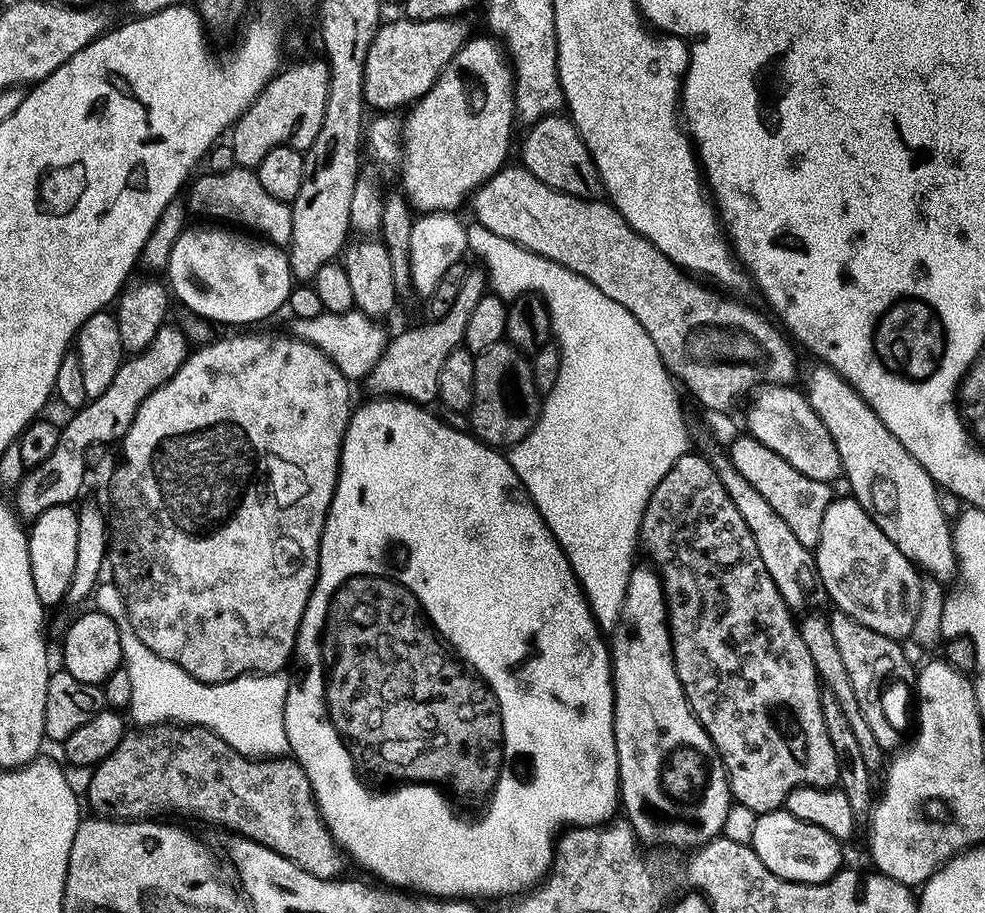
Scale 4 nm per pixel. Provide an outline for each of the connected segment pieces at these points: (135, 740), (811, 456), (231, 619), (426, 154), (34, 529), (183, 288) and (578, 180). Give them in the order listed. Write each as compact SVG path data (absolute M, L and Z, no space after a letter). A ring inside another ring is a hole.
M169 722L143 730L125 731L124 737L118 742L116 749L107 758L95 765L91 772L92 777L88 780L88 804L96 811L93 813L97 817L108 818L113 813L116 813L124 818L144 818L149 814L160 814L156 812L190 812L194 816L202 816L206 820L214 820L218 824L225 824L226 827L233 828L231 830L233 833L245 836L248 840L258 842L262 846L282 854L282 858L290 858L290 862L294 862L294 866L302 866L302 870L306 870L306 874L314 874L314 878L335 880L343 873L340 871L344 868L344 860L346 861L345 853L335 837L330 834L330 830L325 826L323 818L320 817L320 811L310 786L310 778L306 774L304 767L294 758L253 758L244 756L238 750L231 748L221 736L214 734L208 728L181 726Z
M792 386L761 387L748 408L747 435L770 446L774 454L786 458L796 470L808 478L827 484L836 479L839 481L842 476L840 455L829 431L826 426L822 426L818 414L814 414L814 410L808 405L807 395L803 391L795 392L794 389Z
M248 332L248 333L246 333L246 334L245 334L245 336L224 336L224 337L222 337L222 338L221 338L221 340L216 340L216 341L214 341L214 342L213 342L213 344L208 344L208 345L206 345L206 346L205 346L205 348L200 348L200 349L198 349L198 350L197 350L197 352L196 352L196 349L195 349L195 351L193 351L193 352L192 352L192 353L191 353L191 355L189 355L189 357L188 357L188 359L187 359L187 360L185 360L185 361L184 361L184 365L182 365L182 366L181 366L181 368L180 368L180 369L179 369L179 370L177 370L177 372L175 372L175 373L174 373L174 374L173 374L173 376L172 376L172 377L171 377L171 378L170 378L170 379L169 379L169 380L168 380L168 381L167 381L167 382L165 382L165 384L163 384L163 385L162 385L162 386L158 386L158 390L154 390L154 391L153 391L153 392L152 392L152 393L150 393L150 394L149 394L149 395L148 395L148 397L146 397L146 399L144 399L144 401L143 401L143 402L142 402L142 406L141 406L141 407L140 407L140 409L139 409L139 410L138 410L138 414L137 414L137 415L136 415L136 417L135 417L135 418L134 418L134 422L133 422L133 423L132 423L132 425L131 425L131 426L130 426L130 430L129 430L129 431L128 431L128 433L126 433L126 435L124 435L124 439L123 439L123 441L122 441L122 447L124 447L124 457L122 457L122 458L121 458L121 460L120 460L120 465L118 465L118 466L117 466L117 468L116 468L116 473L114 473L114 474L113 474L113 476L112 476L112 508L113 508L113 510L114 510L114 511L116 511L116 517L114 517L114 516L112 516L112 517L111 517L111 520L110 520L110 539L109 539L109 542L108 542L108 546L107 546L107 561L106 561L106 564L107 564L107 567L108 567L108 568L109 568L109 569L110 569L110 568L111 568L111 567L112 567L112 576L113 576L113 578L112 578L112 577L111 577L111 579L112 579L112 580L113 580L113 581L114 581L114 584L115 584L115 587L117 587L117 588L119 588L119 590L120 590L120 592L121 592L121 594L123 594L123 596L124 596L124 601L125 601L125 602L126 602L126 606L127 606L127 607L128 607L128 620L129 620L129 621L130 621L130 624L131 624L131 627L132 627L132 628L133 628L133 629L135 629L135 631L137 631L137 632L139 632L139 633L140 633L140 635L141 635L141 637L142 637L142 639L143 639L143 641L144 641L144 643L146 643L146 644L149 644L149 646L150 646L150 647L152 647L152 650L153 650L153 652L155 652L155 653L156 653L156 655L157 655L157 656L161 656L161 657L162 657L162 658L166 658L166 659L167 659L167 660L169 660L169 661L170 661L170 662L174 662L174 663L175 663L175 664L177 664L177 665L178 665L178 666L182 666L182 670L186 670L186 674L190 674L190 675L191 675L191 676L193 676L193 677L194 677L194 678L198 678L198 679L199 679L199 680L200 680L200 681L201 681L201 682L202 682L202 683L204 683L204 684L217 684L217 683L218 683L218 682L222 682L222 681L223 681L223 680L233 680L233 679L234 679L234 677L235 677L235 676L236 676L236 675L238 675L238 674L276 674L276 673L279 673L279 672L280 672L280 671L281 671L281 669L283 669L283 668L280 668L280 667L282 667L282 666L283 666L283 664L284 664L284 663L286 663L286 662L287 662L287 660L288 660L288 663L289 663L289 661L291 661L291 660L292 660L292 659L293 659L293 656L294 656L294 653L295 653L295 651L296 651L296 636L297 636L297 634L298 634L298 633L299 633L299 632L300 632L300 623L301 623L301 622L302 622L302 618L303 618L303 617L304 617L304 615L305 615L305 614L306 614L306 606L307 606L307 605L308 605L308 603L309 603L309 602L310 602L310 598L311 598L311 597L312 597L312 591L313 591L313 590L314 590L314 586L315 586L315 585L316 585L316 575L317 575L317 574L318 574L318 573L320 573L320 539L321 539L321 538L322 538L322 534L323 534L323 533L324 533L324 523L325 523L325 522L326 522L326 518L327 518L327 517L328 517L328 511L329 511L329 510L330 510L330 506L331 506L331 505L332 505L332 499L333 499L333 498L334 498L334 490L335 490L335 489L336 489L336 480L337 480L337 479L338 479L338 477L339 477L339 476L340 476L340 451L341 451L341 450L342 450L342 446L343 446L343 445L344 445L344 431L346 431L346 430L347 430L347 428L348 428L348 422L349 422L349 419L350 419L350 407L349 407L349 408L348 408L348 387L350 387L350 381L349 381L349 379L348 379L348 377L346 377L346 376L343 376L343 375L342 375L342 373L341 373L341 372L340 372L340 371L339 371L339 370L338 370L338 366L337 366L337 365L336 365L336 363L334 363L334 362L333 362L333 361L332 361L332 359L330 359L330 357L329 357L329 356L328 356L328 355L327 355L327 354L325 354L325 353L324 353L324 352L320 352L320 351L319 351L319 350L317 350L317 349L316 349L316 347L314 347L314 345L312 345L312 344L307 344L307 343L306 343L306 342L305 342L305 341L304 341L304 340L302 340L302 339L300 339L300 337L299 337L299 336L297 336L297 335L295 335L295 334L289 334L289 336L283 336L283 334L282 334L282 333L280 333L280 332Z
M492 36L471 37L465 41L465 44L454 54L454 58L444 69L440 77L436 79L436 85L428 91L419 100L415 101L407 109L408 117L402 120L402 164L404 168L404 187L407 199L410 201L413 209L421 213L429 212L452 212L460 203L467 201L472 193L476 191L485 181L500 171L507 163L507 156L510 150L510 138L512 136L512 126L516 123L516 102L515 102L515 73L507 56L505 47Z
M72 504L50 506L36 520L31 521L28 532L28 553L30 554L30 574L34 574L34 590L45 606L63 605L70 588L77 561L79 511Z
M228 226L208 227L212 228L185 227L174 242L166 269L171 293L176 298L178 296L194 315L200 316L196 318L208 322L217 320L220 324L248 324L254 320L264 320L279 308L283 309L288 303L288 293L294 287L286 271L285 253L277 245L255 235Z
M564 114L543 116L527 125L528 133L520 144L519 163L534 178L546 182L546 186L557 188L571 196L580 196L583 200L595 200L605 195L605 184L590 150L584 145L571 119Z

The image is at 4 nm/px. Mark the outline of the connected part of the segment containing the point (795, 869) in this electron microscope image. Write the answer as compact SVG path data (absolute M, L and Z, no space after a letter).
M783 810L757 815L751 840L753 850L774 874L787 880L818 884L828 880L838 870L841 841L835 840L822 826L799 820Z

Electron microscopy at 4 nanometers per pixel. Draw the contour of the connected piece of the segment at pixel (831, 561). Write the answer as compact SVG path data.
M837 495L830 506L826 506L826 514L822 514L822 534L814 555L823 591L828 591L829 598L840 607L843 615L897 642L911 637L922 597L921 573L912 561L904 557L902 550L898 550L898 546L882 534L872 513L867 512L851 495Z

